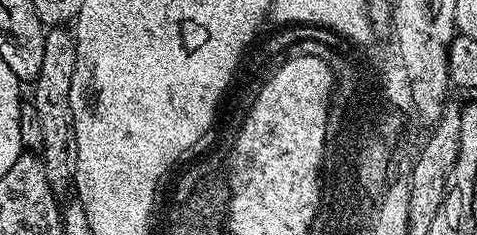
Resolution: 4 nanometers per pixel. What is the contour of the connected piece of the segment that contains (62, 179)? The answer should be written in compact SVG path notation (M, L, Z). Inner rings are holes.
M53 27L46 32L43 43L43 64L39 75L32 82L32 105L39 113L43 126L43 145L39 156L45 163L47 183L51 183L54 193L64 194L65 188L74 184L79 163L79 143L76 142L75 115L71 111L71 75L75 75L77 58L77 38L68 28Z

